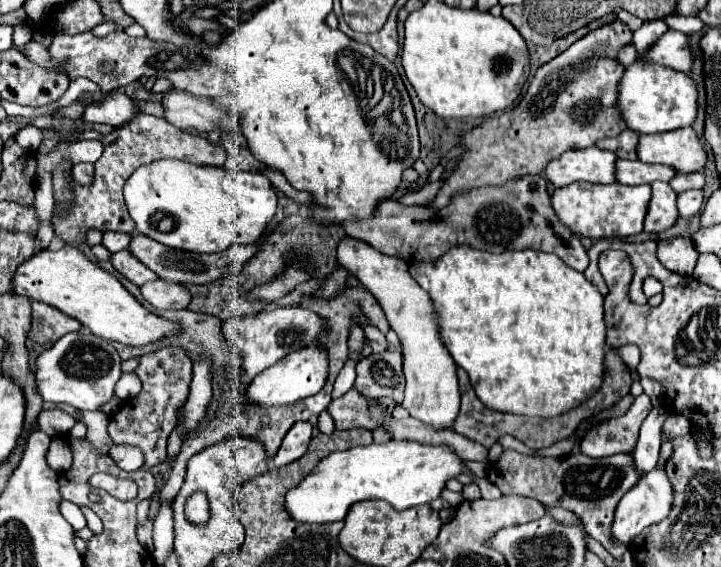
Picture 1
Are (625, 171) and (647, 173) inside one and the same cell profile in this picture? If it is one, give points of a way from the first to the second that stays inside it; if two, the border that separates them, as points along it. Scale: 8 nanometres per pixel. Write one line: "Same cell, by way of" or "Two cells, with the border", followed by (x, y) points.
Same cell, by way of (627, 175), (636, 175)

